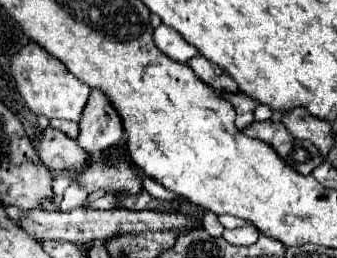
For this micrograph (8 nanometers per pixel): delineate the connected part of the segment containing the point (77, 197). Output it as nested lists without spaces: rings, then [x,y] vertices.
[[[76,182],[71,185],[64,192],[63,200],[59,206],[62,211],[71,210],[75,207],[80,207],[86,201],[88,194]]]

